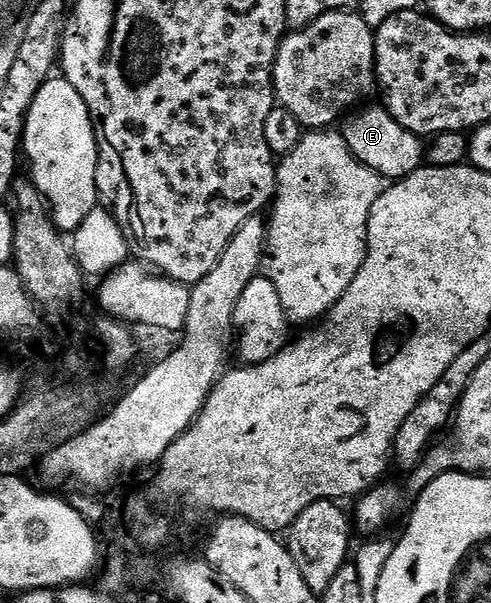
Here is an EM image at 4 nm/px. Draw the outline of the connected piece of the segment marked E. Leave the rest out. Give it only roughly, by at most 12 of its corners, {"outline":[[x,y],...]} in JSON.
{"outline":[[382,106],[340,124],[349,150],[390,182],[423,165],[421,137]]}

